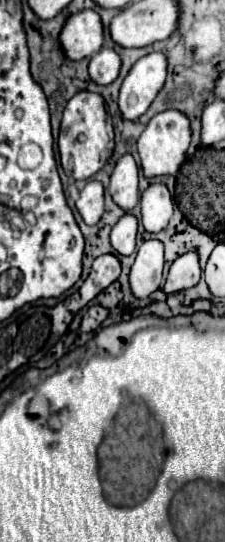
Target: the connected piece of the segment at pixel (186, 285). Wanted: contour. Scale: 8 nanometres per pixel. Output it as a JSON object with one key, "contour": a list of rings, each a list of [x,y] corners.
{"contour":[[[197,253],[181,255],[171,265],[167,281],[163,285],[163,291],[167,295],[171,295],[171,293],[177,293],[177,291],[191,289],[191,287],[195,287],[199,283],[199,277],[201,277],[201,269],[199,269],[199,257],[197,257]]]}

